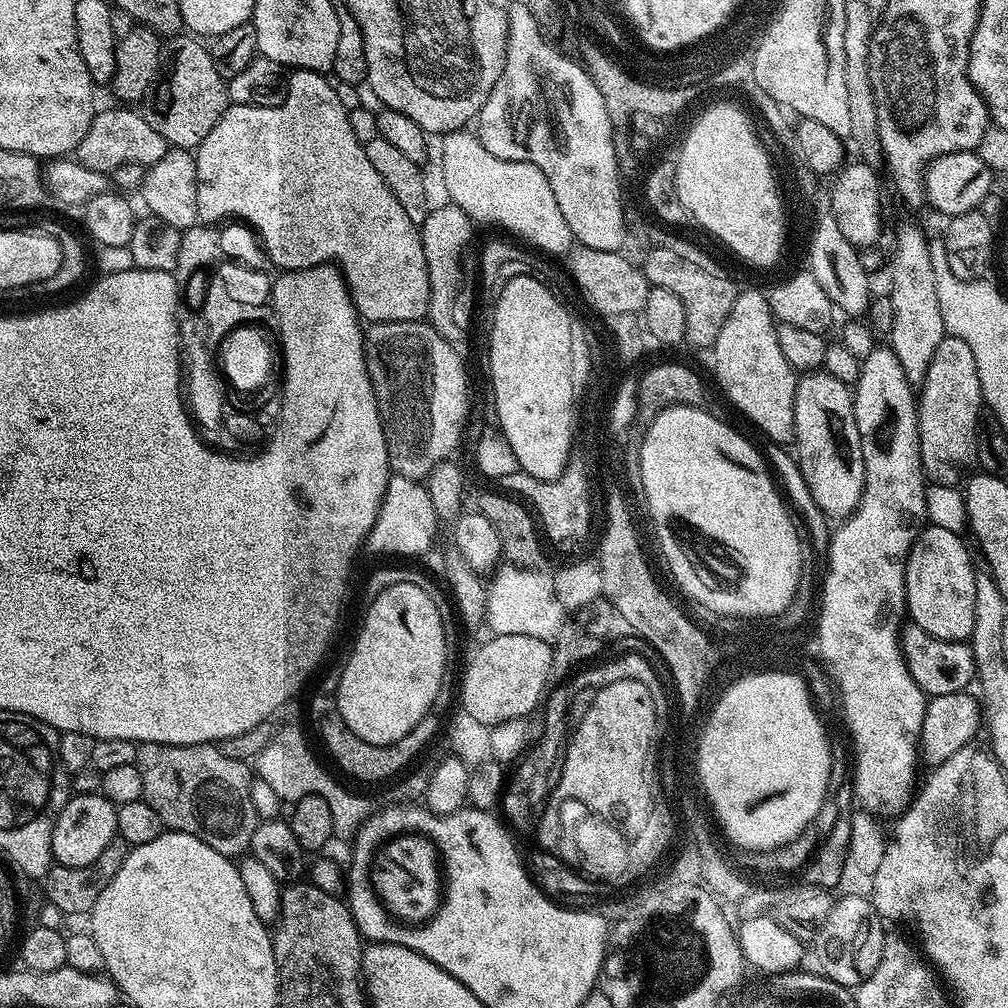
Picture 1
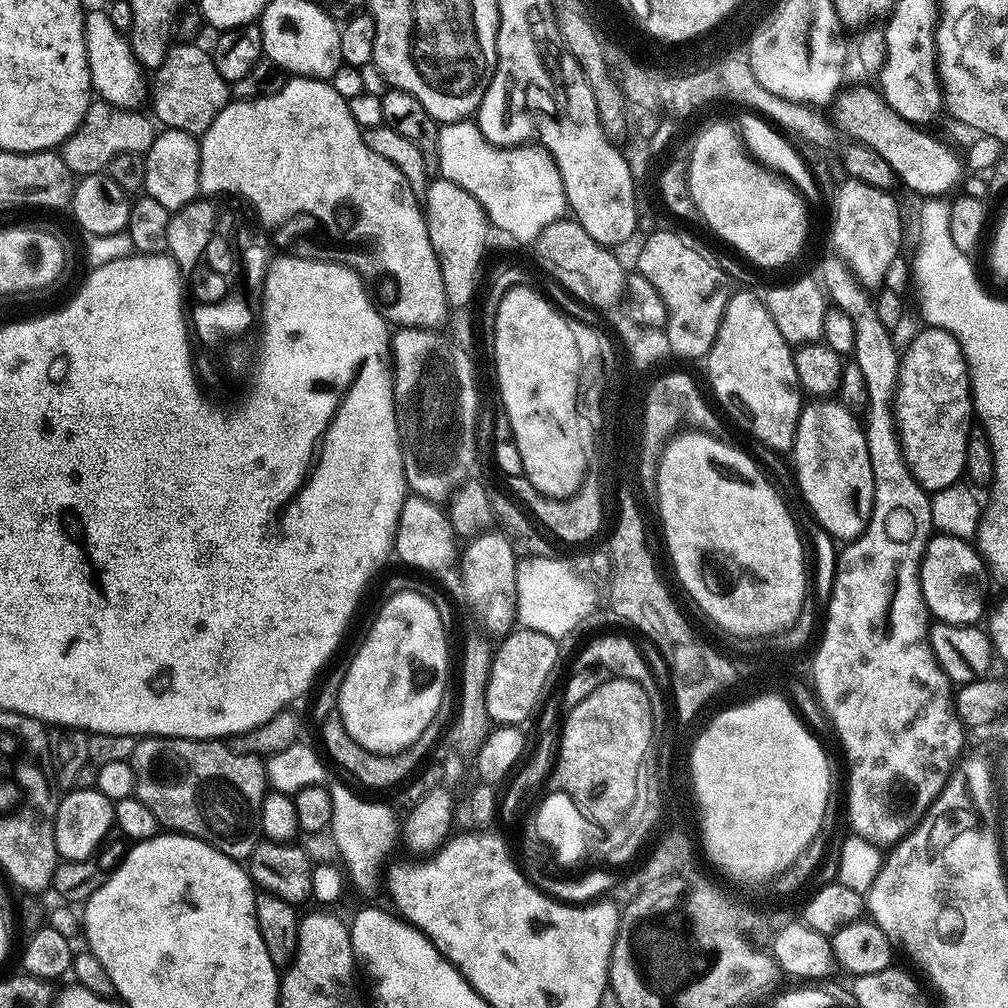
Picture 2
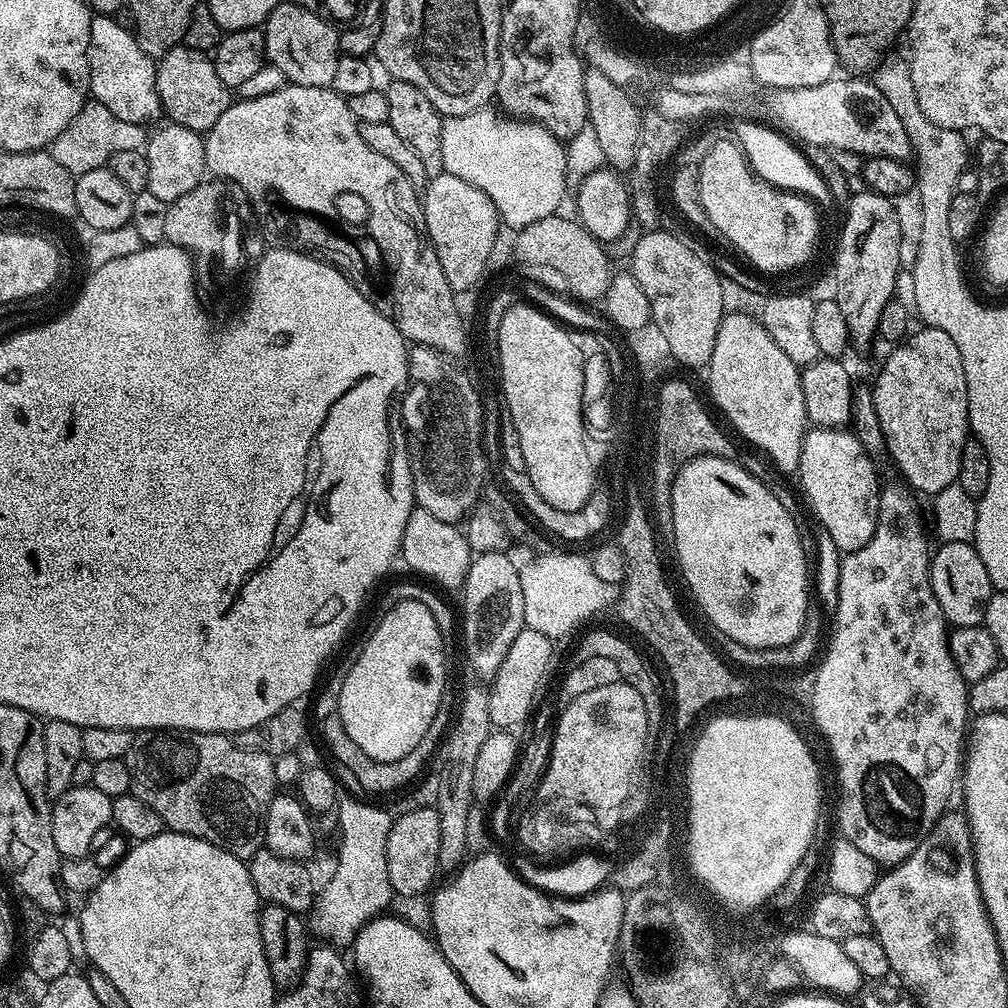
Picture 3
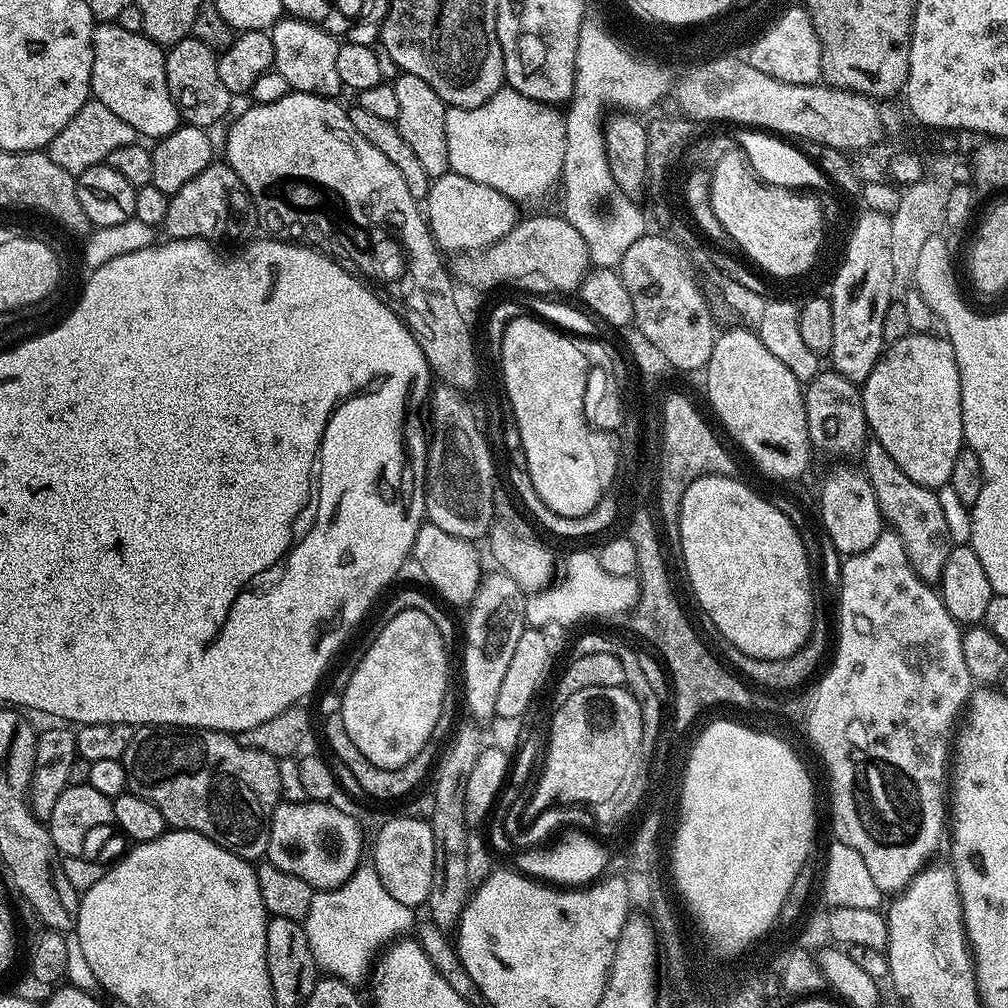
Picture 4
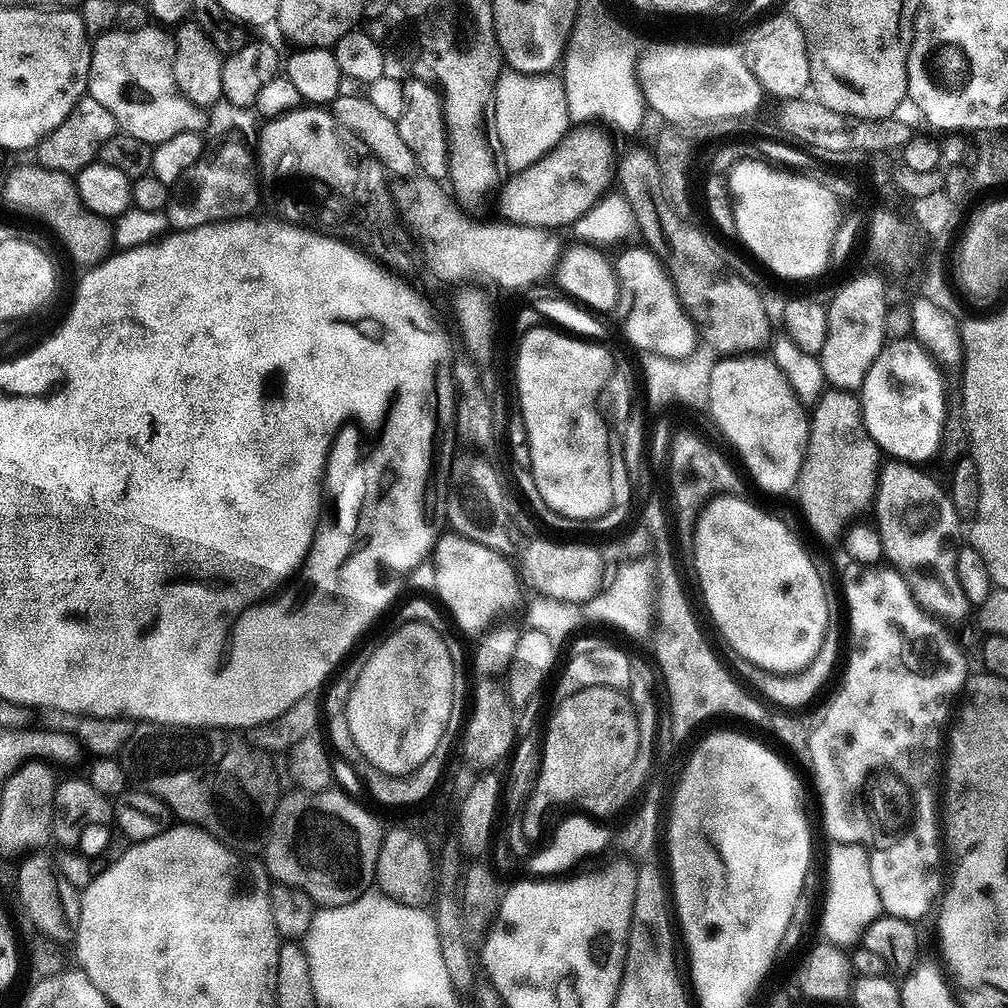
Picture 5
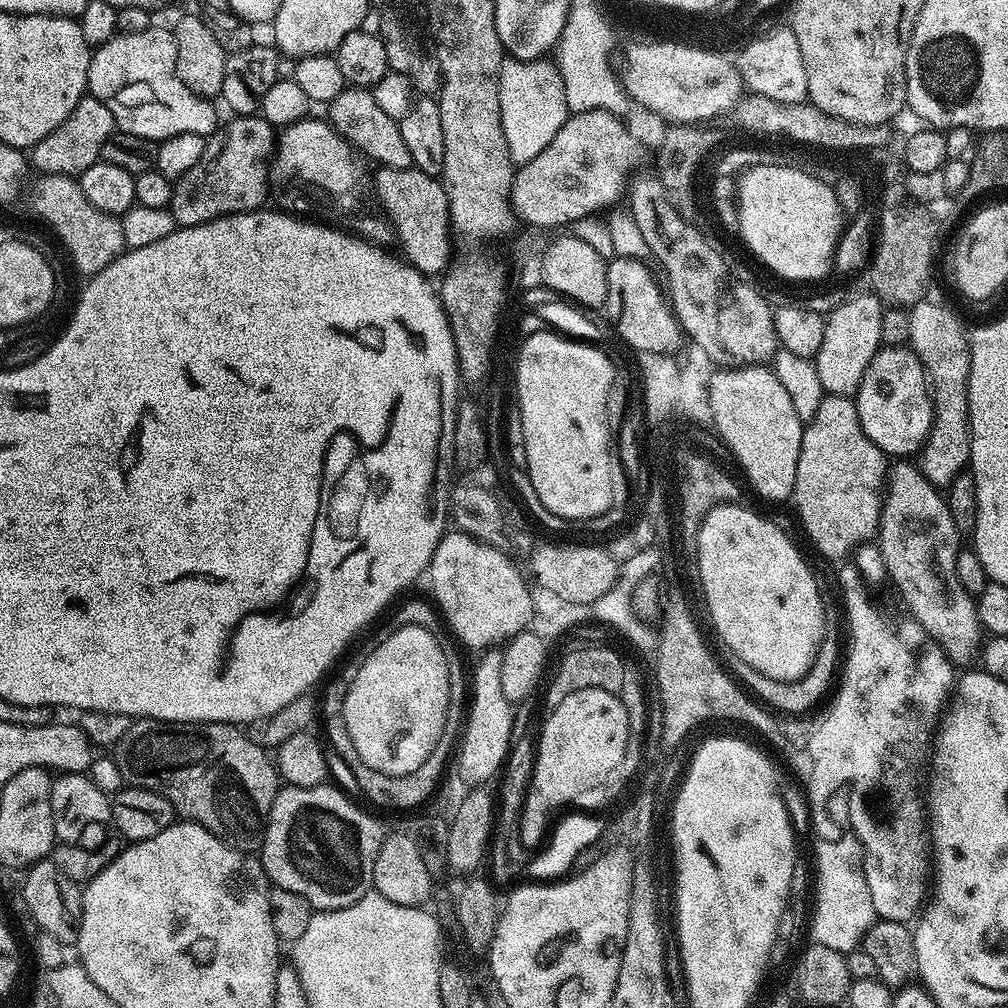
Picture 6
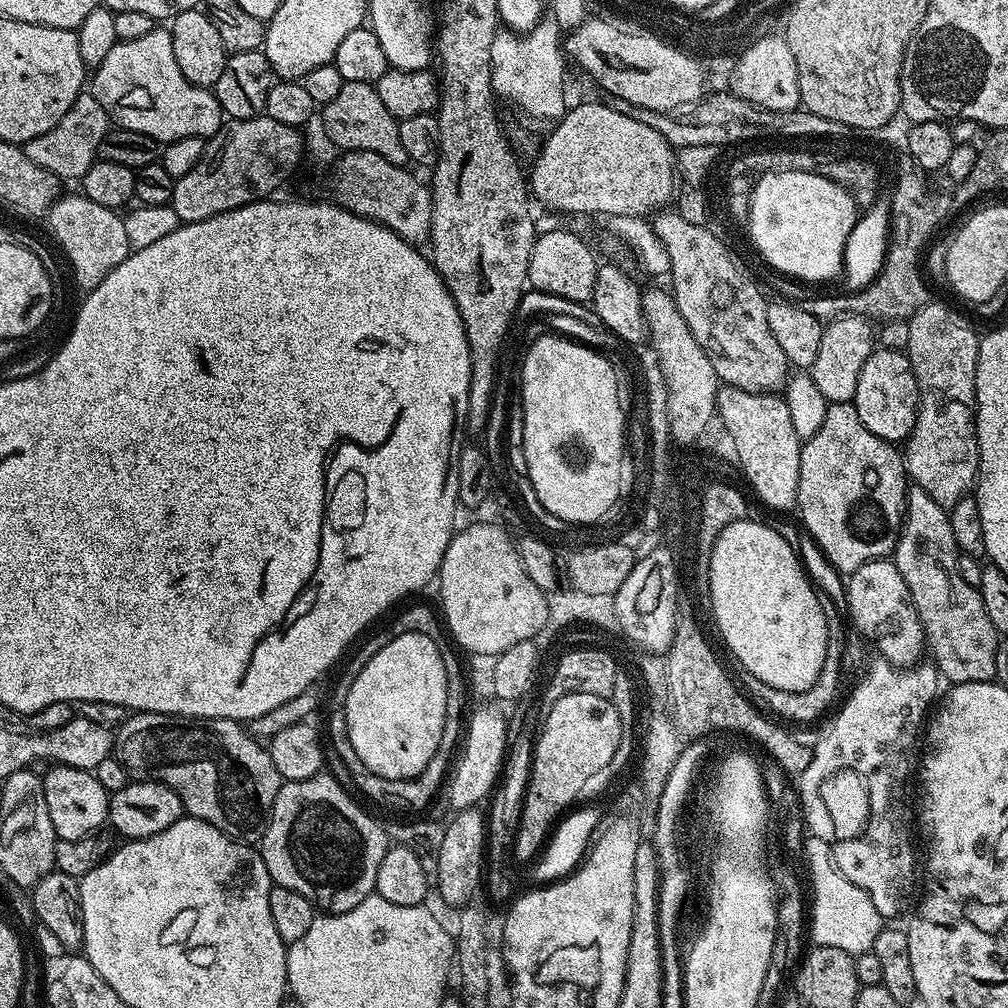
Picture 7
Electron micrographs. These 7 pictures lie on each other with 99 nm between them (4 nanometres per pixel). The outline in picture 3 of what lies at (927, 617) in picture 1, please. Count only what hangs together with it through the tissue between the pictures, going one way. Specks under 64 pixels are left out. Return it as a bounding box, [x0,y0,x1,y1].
[928,543,994,628]

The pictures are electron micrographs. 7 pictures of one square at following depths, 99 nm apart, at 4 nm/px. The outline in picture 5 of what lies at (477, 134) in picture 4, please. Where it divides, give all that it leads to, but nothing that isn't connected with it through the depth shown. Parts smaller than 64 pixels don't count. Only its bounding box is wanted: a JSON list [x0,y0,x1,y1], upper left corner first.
[490,70,570,173]

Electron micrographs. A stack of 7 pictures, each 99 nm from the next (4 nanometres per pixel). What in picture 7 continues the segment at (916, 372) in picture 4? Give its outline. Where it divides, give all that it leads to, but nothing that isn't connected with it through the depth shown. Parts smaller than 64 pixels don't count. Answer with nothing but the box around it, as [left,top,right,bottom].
[854,347,920,442]

